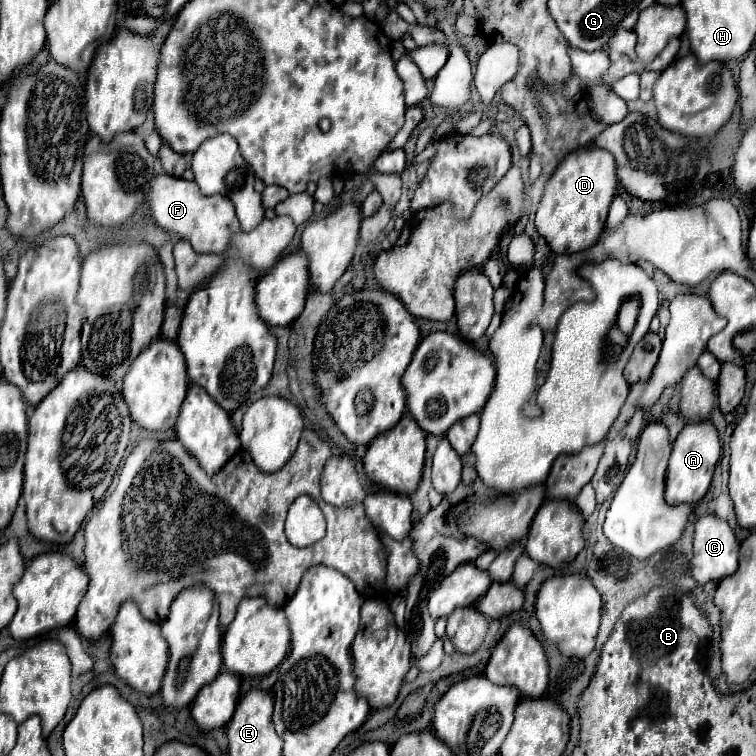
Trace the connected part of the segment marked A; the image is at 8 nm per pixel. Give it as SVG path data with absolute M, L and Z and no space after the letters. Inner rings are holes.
M692 422L684 426L684 430L678 434L670 464L668 464L668 474L666 474L666 502L668 504L696 504L700 502L712 482L714 466L720 458L720 438L718 430L710 422Z

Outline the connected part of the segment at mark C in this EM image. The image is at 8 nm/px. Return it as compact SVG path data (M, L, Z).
M714 514L702 516L694 532L692 576L698 584L718 582L738 568L738 540L726 520Z

